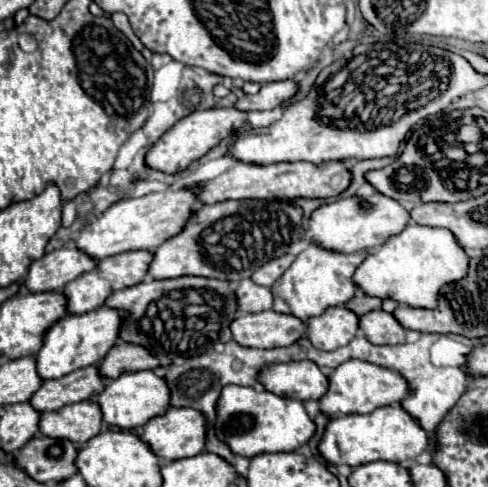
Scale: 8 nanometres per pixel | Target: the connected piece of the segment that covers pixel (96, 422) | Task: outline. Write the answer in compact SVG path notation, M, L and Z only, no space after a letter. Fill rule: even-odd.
M84 400L68 404L66 408L44 412L40 420L40 432L50 438L66 438L82 446L90 438L98 436L102 428L102 412L98 402Z

